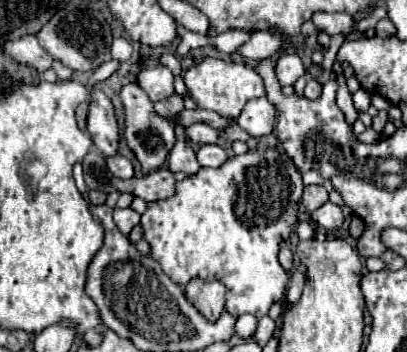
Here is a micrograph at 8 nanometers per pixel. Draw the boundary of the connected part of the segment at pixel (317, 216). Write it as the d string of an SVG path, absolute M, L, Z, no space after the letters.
M328 201L312 213L312 221L326 231L338 231L344 223L344 215L342 215L342 209L338 205Z

